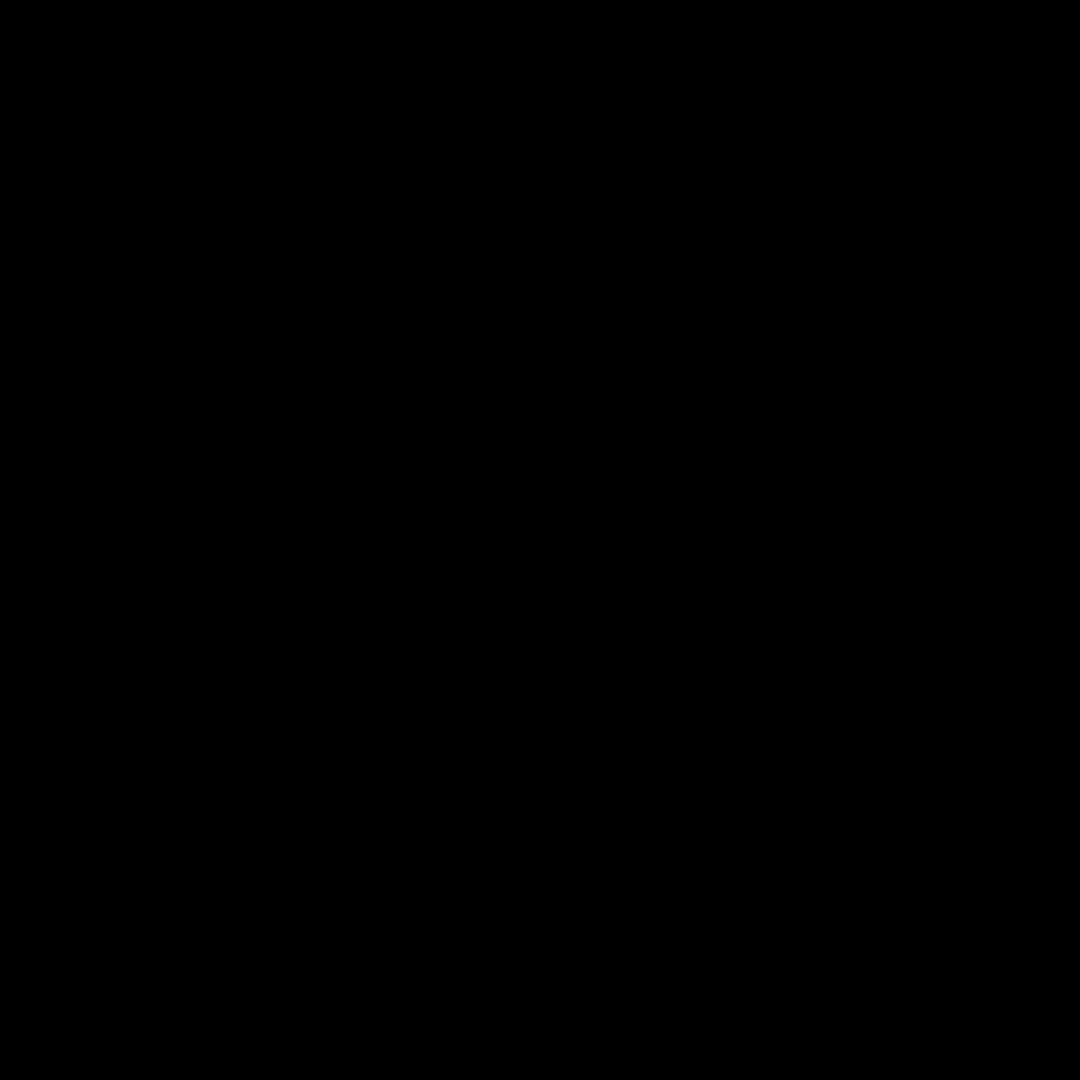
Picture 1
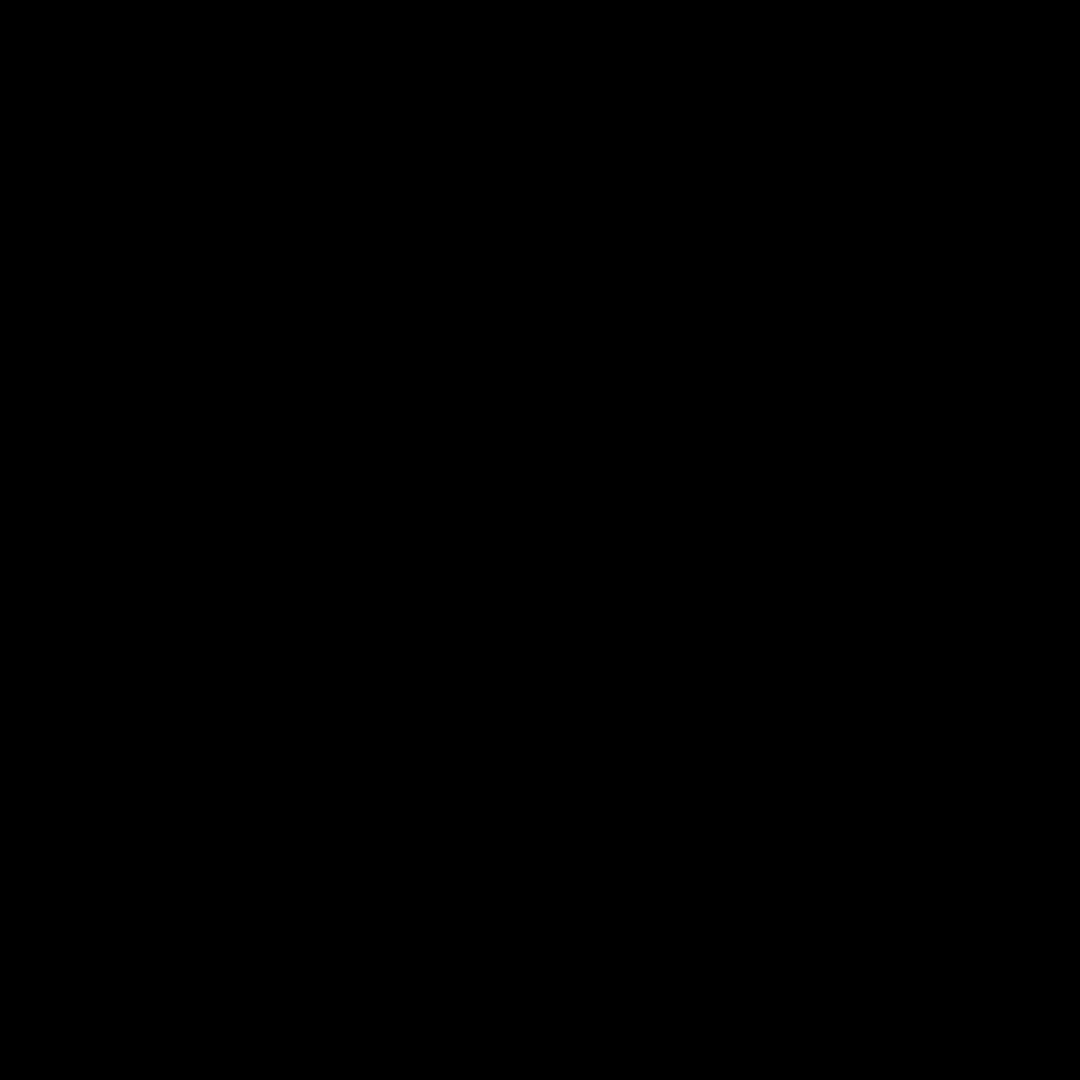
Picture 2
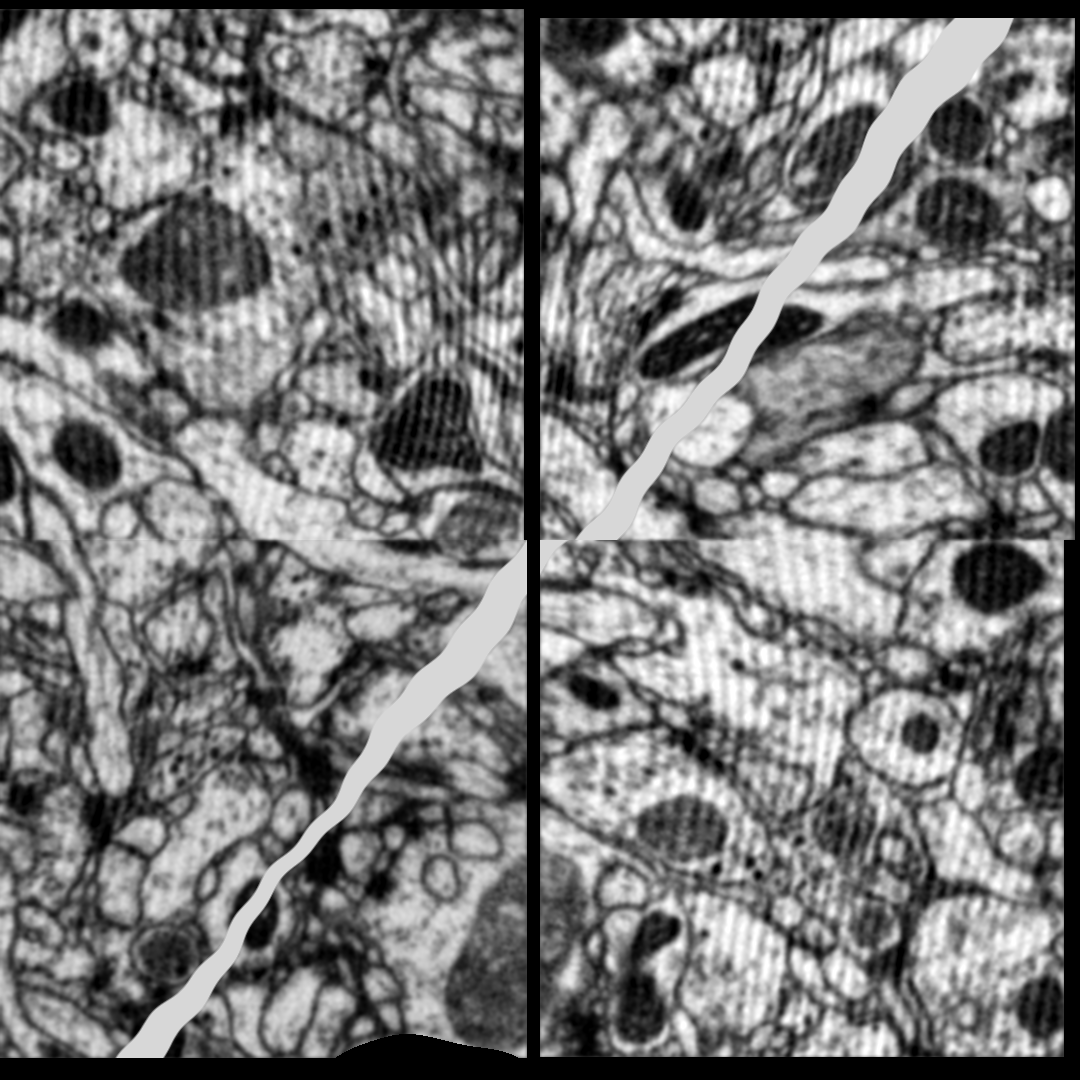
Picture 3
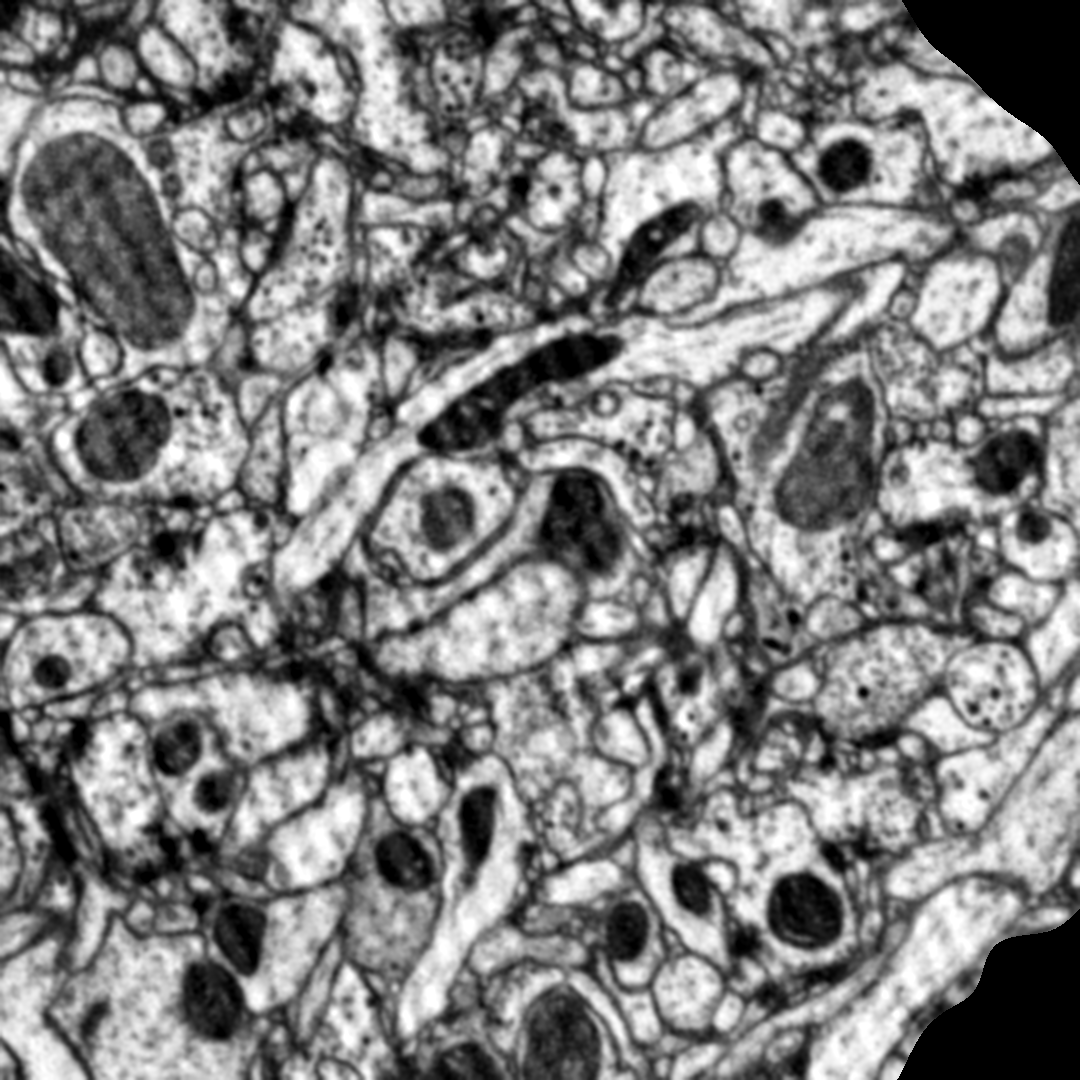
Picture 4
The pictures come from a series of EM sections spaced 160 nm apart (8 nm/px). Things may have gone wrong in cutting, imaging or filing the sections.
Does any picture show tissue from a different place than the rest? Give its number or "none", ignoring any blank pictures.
none

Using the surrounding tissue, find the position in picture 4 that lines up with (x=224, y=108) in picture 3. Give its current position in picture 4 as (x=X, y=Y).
(x=899, y=584)

